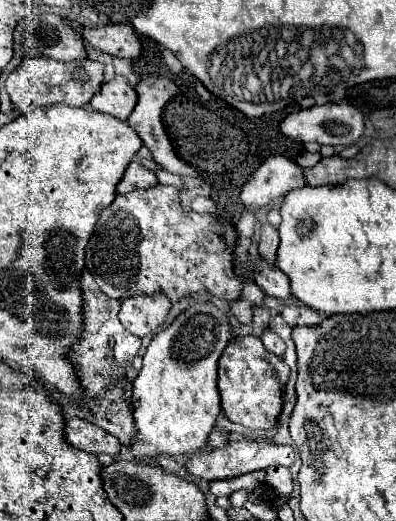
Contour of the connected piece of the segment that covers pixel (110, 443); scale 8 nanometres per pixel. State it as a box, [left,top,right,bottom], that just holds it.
[64,419,120,457]

